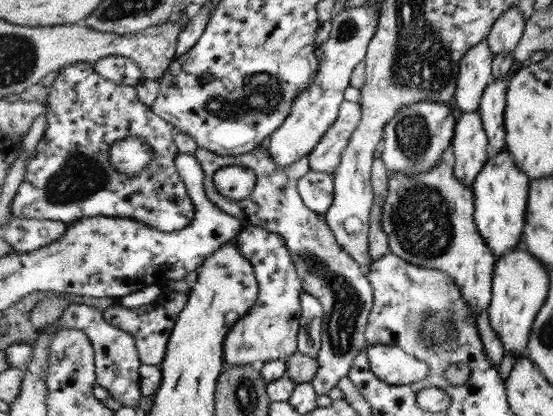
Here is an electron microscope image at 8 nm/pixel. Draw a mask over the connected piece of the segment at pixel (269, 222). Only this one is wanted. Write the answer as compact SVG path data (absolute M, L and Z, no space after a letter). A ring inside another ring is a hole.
M263 143L252 152L227 157L216 155L199 147L195 151L204 170L204 191L208 199L218 209L238 218L243 225L262 226L265 230L279 234L286 241L291 252L291 260L299 278L303 281L303 291L312 297L319 298L323 306L321 332L321 349L318 353L318 375L311 382L318 396L329 395L337 387L340 379L348 377L348 372L361 351L366 350L365 330L374 307L374 288L363 267L335 240L322 213L316 213L304 205L297 183L306 175L309 168L309 155L301 157L297 163L286 168L278 168L269 156L267 144ZM230 166L244 166L251 169L257 180L252 193L239 202L220 195L213 184L213 173L218 169Z

